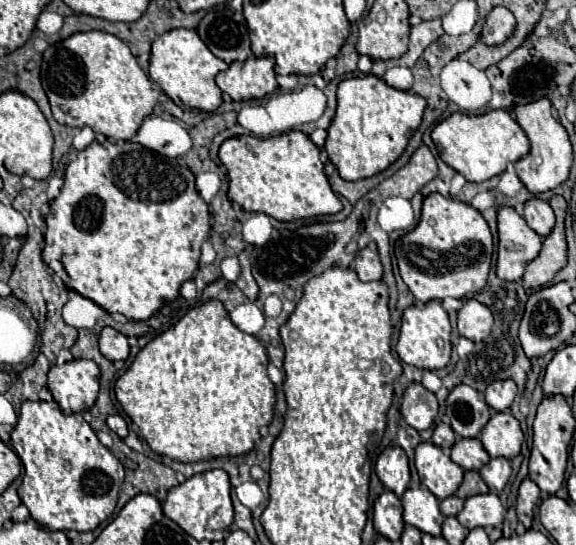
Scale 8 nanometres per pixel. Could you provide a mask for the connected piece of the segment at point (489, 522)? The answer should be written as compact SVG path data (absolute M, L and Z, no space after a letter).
M494 493L472 495L464 501L464 509L456 517L466 529L496 527L504 519L504 507Z

